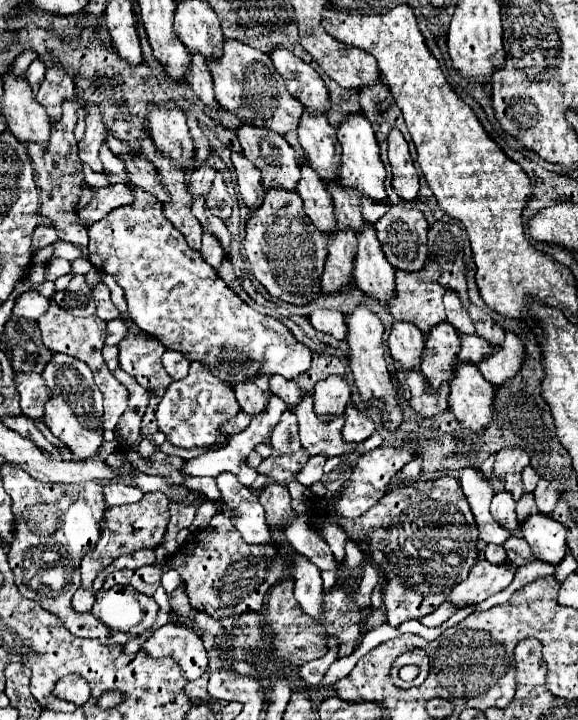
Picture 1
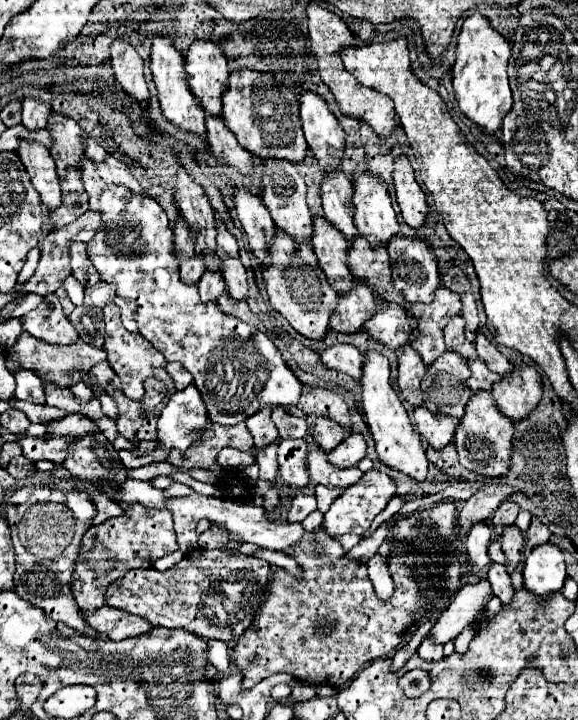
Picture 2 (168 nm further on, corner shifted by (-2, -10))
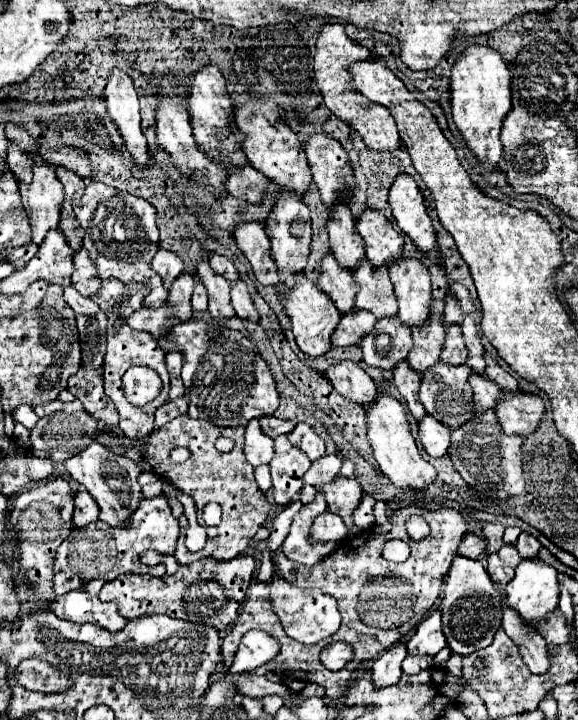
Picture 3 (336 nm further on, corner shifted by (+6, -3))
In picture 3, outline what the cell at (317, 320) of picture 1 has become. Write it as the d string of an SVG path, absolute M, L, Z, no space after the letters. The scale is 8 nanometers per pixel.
M340 362L332 368L328 368L326 378L332 382L334 390L352 400L354 404L360 404L364 408L368 408L372 404L372 400L376 400L376 386L372 382L372 378L354 362Z

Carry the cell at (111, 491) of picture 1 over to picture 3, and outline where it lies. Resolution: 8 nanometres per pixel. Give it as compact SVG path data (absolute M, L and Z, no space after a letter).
M76 488L74 492L74 514L72 514L72 526L82 528L90 522L98 520L98 508L96 502L92 502L92 496L84 492L84 488Z

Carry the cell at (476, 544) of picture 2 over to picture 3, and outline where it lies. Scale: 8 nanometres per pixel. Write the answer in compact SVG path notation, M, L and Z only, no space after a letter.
M456 556L440 596L442 596L442 602L440 602L442 632L446 636L450 652L468 656L472 652L478 652L480 648L488 648L494 640L496 630L502 624L502 600L484 564L480 564L478 560Z

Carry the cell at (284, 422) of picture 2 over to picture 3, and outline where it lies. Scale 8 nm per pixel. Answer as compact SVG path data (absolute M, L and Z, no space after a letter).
M264 416L264 420L260 420L262 432L266 436L270 436L270 438L276 438L280 434L288 434L288 432L294 430L294 426L296 426L296 422L292 422L292 420L278 420L274 416Z

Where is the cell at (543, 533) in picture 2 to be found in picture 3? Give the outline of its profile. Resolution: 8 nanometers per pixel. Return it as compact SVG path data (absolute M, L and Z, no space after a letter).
M520 534L518 542L516 542L516 550L522 558L536 558L538 552L540 552L540 542L534 538L534 536L528 536L528 534Z

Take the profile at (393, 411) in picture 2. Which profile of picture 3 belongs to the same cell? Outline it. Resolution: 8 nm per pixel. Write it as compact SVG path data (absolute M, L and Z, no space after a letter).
M378 394L376 402L368 408L366 412L368 416L368 440L370 440L370 446L374 450L374 458L382 470L382 474L386 478L390 478L390 482L396 486L396 488L404 488L408 492L414 492L414 500L416 500L416 506L420 508L426 508L426 496L424 492L428 490L428 486L436 480L436 470L434 466L430 466L418 452L418 446L410 434L410 426L406 422L406 412L404 412L404 406L386 396L386 394Z

